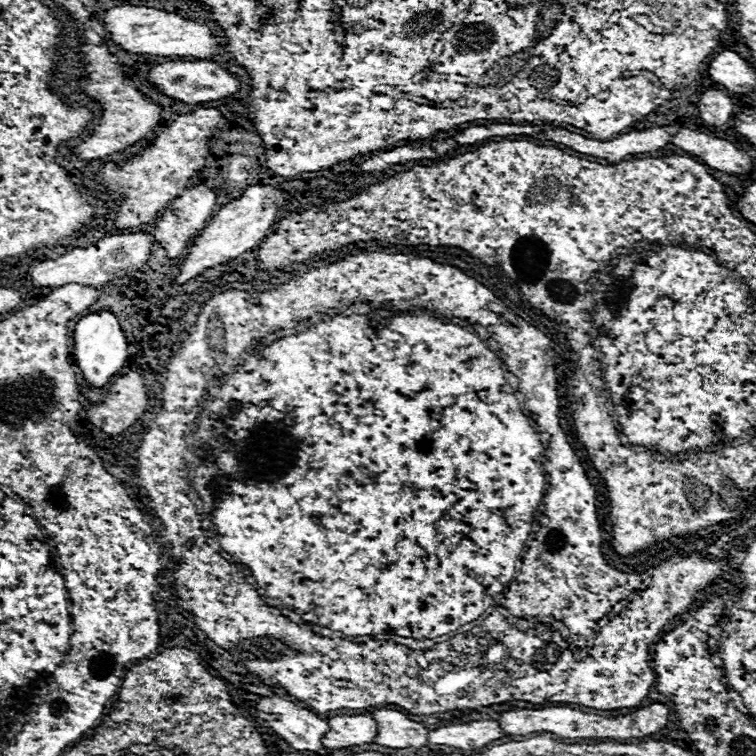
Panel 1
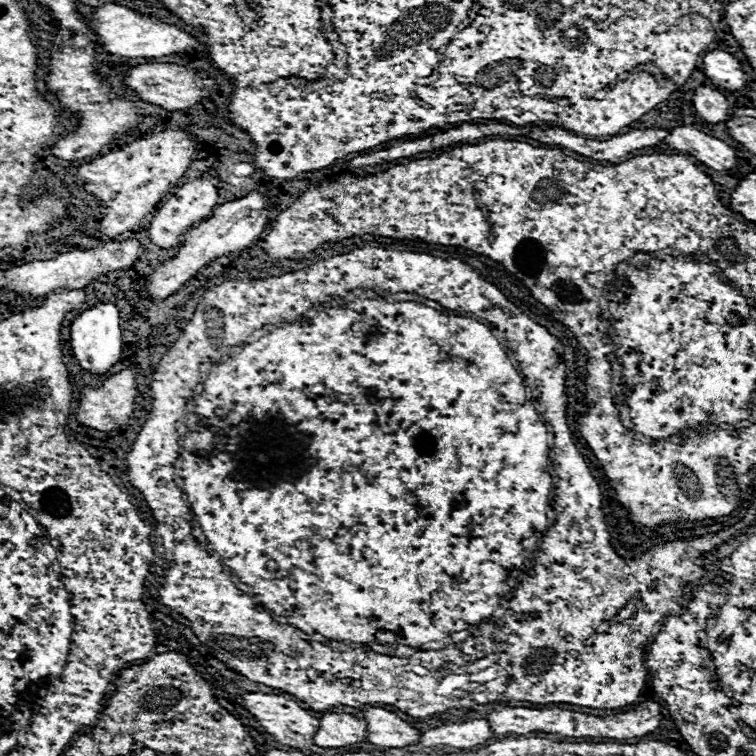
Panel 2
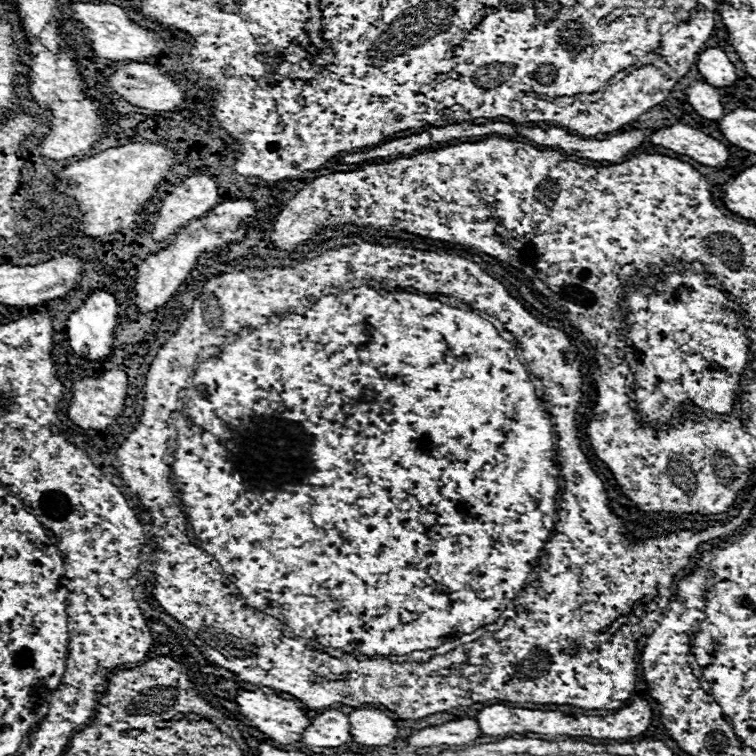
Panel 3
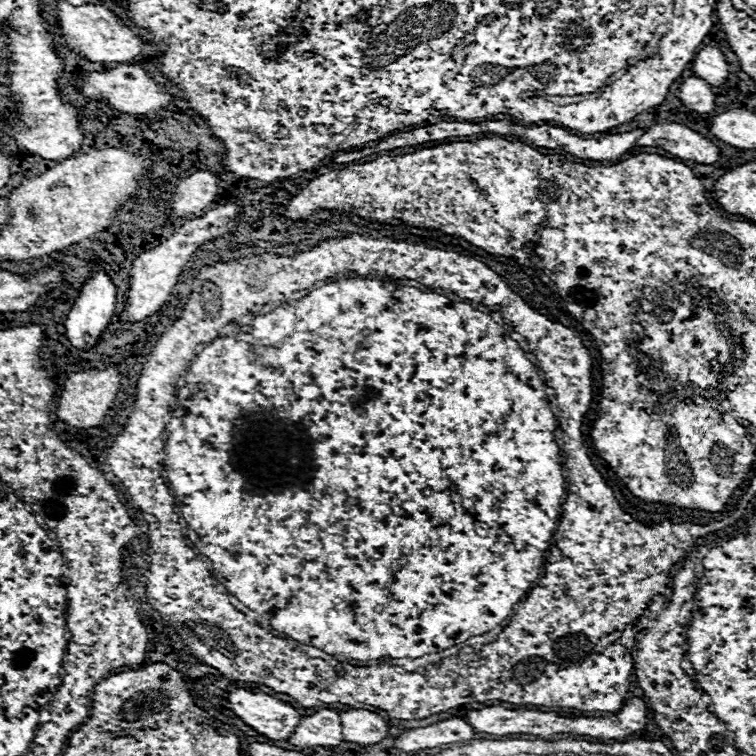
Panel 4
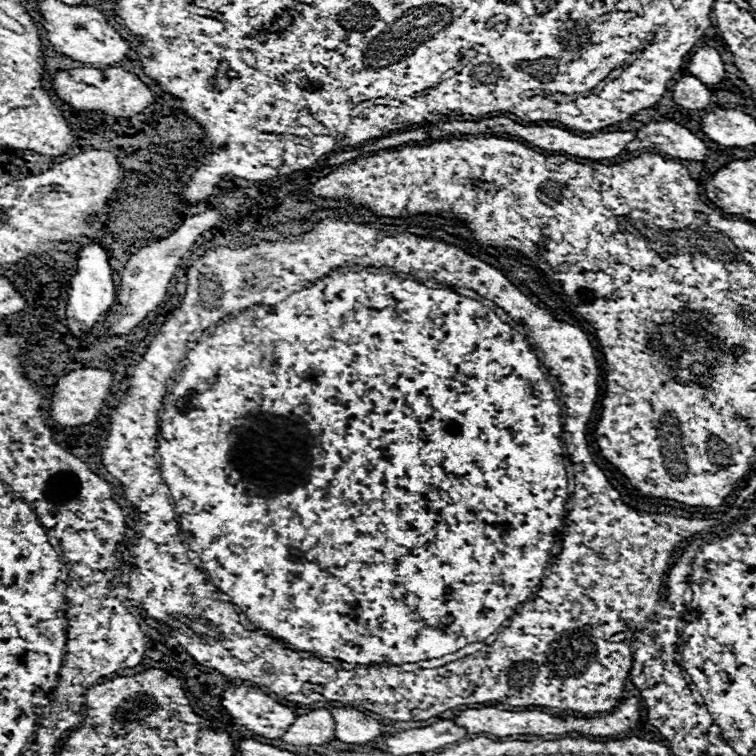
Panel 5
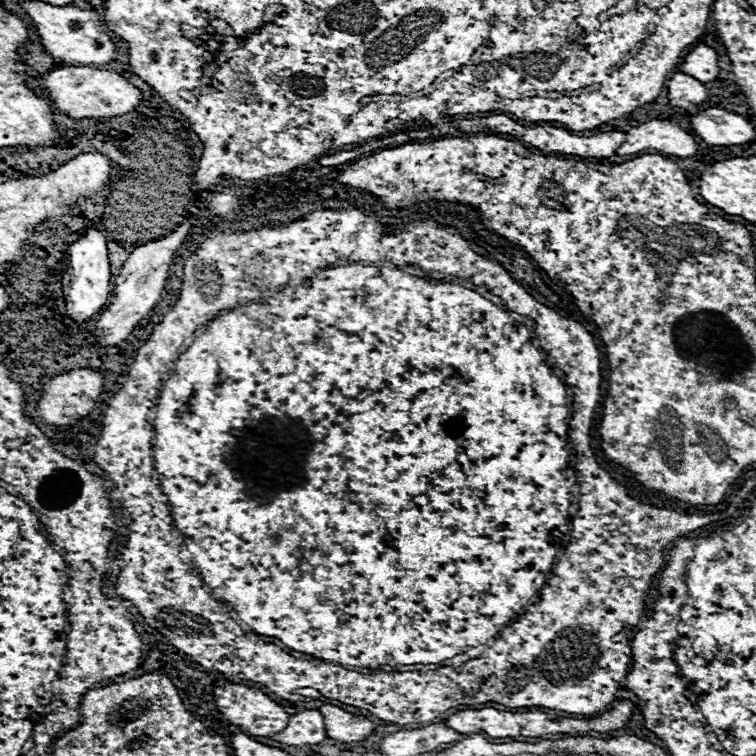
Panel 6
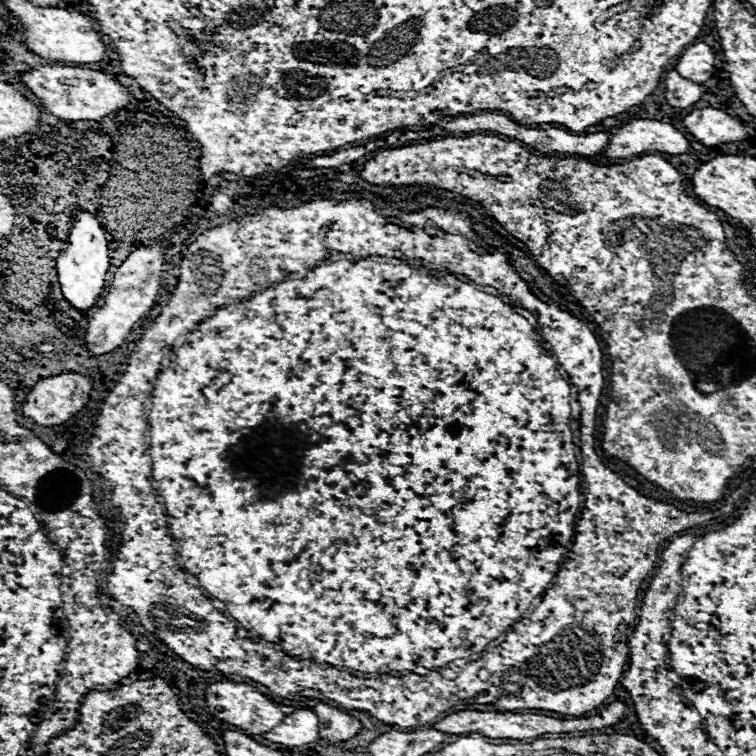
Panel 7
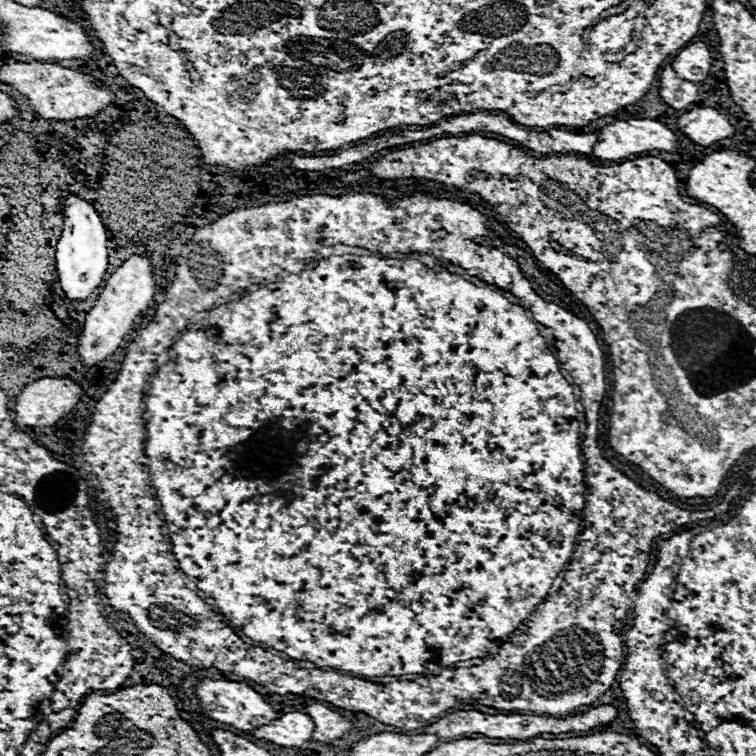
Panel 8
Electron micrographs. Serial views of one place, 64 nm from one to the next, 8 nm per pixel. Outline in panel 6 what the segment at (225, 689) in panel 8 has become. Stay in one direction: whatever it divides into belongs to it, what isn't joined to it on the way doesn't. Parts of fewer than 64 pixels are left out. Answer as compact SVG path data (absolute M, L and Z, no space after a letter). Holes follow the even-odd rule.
M228 684L224 688L216 688L214 690L214 704L224 712L224 716L232 724L242 726L252 736L266 736L266 738L270 738L270 736L282 732L286 728L288 720L290 720L290 714L284 710L284 706L276 704L274 700L270 700L258 688L250 688L250 686L244 686L244 684Z

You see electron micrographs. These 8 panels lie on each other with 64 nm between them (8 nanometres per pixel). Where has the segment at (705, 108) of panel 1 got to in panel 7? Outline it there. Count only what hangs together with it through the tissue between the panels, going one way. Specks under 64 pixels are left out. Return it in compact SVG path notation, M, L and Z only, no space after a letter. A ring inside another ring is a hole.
M670 70L664 76L664 86L666 86L666 100L674 108L688 108L702 98L700 84L682 78L676 70Z

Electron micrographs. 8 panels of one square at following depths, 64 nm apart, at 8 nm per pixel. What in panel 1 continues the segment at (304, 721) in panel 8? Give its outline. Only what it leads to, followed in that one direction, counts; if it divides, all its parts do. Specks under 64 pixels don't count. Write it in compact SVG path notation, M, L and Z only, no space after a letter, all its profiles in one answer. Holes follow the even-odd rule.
M370 714L364 716L334 716L328 720L330 732L324 736L324 746L330 750L342 750L350 746L362 746L374 742L378 724Z

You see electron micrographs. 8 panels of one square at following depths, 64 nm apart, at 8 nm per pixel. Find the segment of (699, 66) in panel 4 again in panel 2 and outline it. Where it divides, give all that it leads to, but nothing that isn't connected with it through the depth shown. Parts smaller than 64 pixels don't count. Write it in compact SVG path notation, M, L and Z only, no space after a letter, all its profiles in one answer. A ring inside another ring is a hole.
M724 50L708 52L702 60L702 70L716 86L722 86L726 90L742 90L750 80L740 62Z

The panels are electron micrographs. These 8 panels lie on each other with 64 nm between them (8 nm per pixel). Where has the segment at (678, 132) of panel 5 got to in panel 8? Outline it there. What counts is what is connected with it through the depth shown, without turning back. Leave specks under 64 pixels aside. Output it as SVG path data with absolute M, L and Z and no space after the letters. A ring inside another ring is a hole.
M650 118L614 122L600 130L600 138L602 140L594 148L594 156L602 160L620 160L648 150L676 152L680 146L678 136L666 124Z

